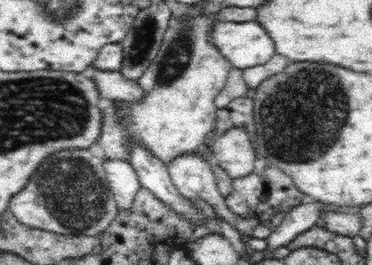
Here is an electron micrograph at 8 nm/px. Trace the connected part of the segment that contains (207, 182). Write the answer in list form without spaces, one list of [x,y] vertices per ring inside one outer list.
[[[187,153],[178,156],[167,165],[169,176],[176,189],[187,199],[203,199],[212,209],[237,229],[241,235],[252,235],[254,227],[262,223],[260,218],[243,218],[232,213],[225,197],[218,191],[210,162],[200,155]]]

